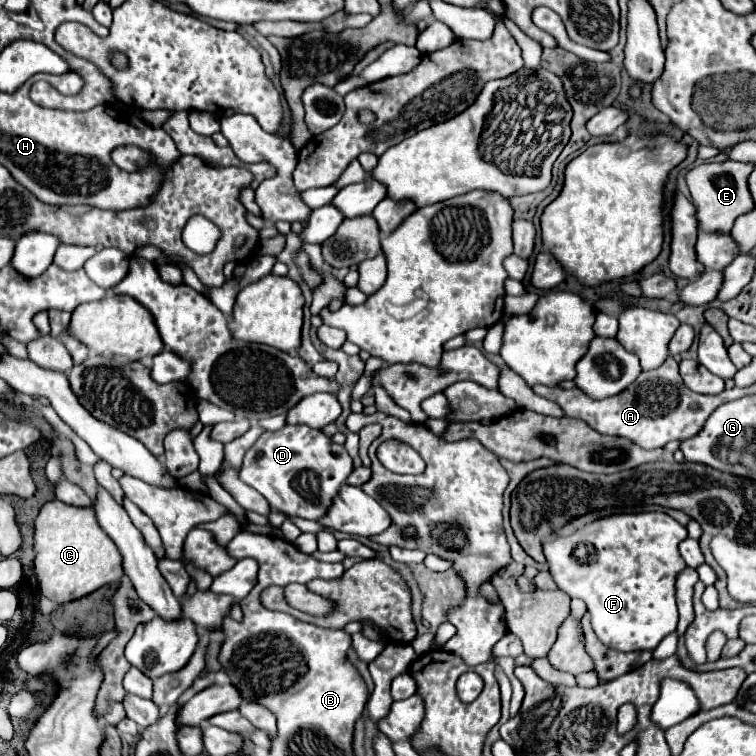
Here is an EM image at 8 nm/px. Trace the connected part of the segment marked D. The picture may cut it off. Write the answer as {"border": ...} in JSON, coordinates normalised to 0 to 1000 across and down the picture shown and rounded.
{"border":[[[376,562],[370,570],[347,573],[325,597],[317,634],[341,647],[360,673],[415,689],[434,676],[439,657],[458,639],[463,623],[466,607],[455,589],[444,589],[426,570],[410,567],[407,562]]]}

